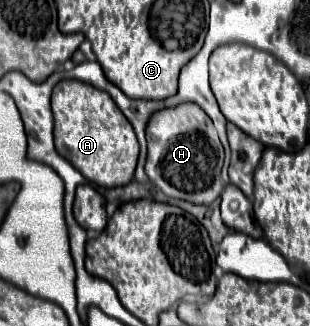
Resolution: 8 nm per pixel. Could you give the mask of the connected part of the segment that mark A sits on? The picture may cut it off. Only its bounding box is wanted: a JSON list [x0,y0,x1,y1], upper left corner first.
[52,80,140,188]

